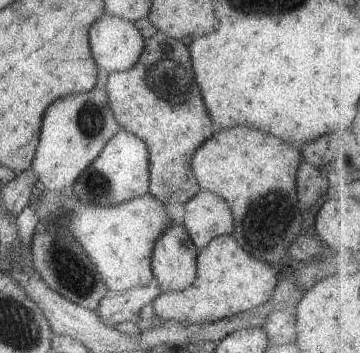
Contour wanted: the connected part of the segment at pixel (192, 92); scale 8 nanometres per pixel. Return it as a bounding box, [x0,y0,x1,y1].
[104,31,213,205]

